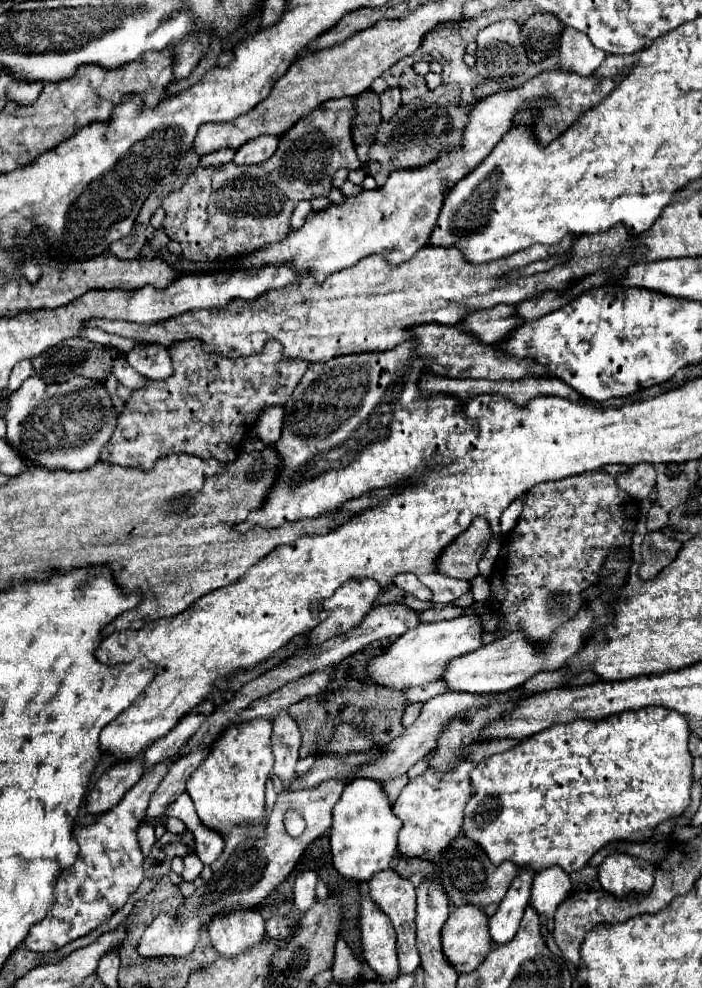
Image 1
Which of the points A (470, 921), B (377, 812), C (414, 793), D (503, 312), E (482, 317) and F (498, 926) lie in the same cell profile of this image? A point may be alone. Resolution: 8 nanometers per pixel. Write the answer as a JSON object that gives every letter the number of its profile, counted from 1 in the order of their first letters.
{"A":1,"B":2,"C":3,"D":4,"E":4,"F":5}

